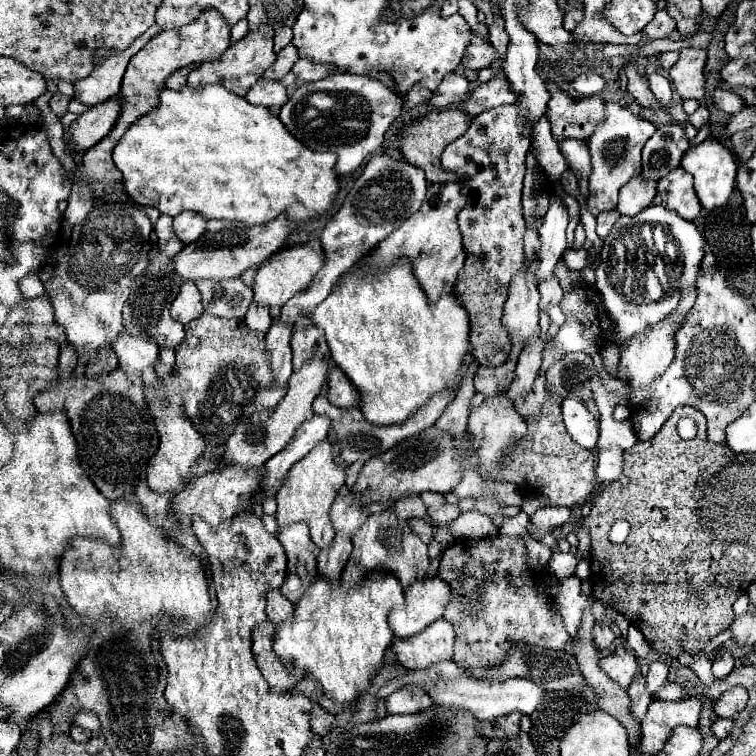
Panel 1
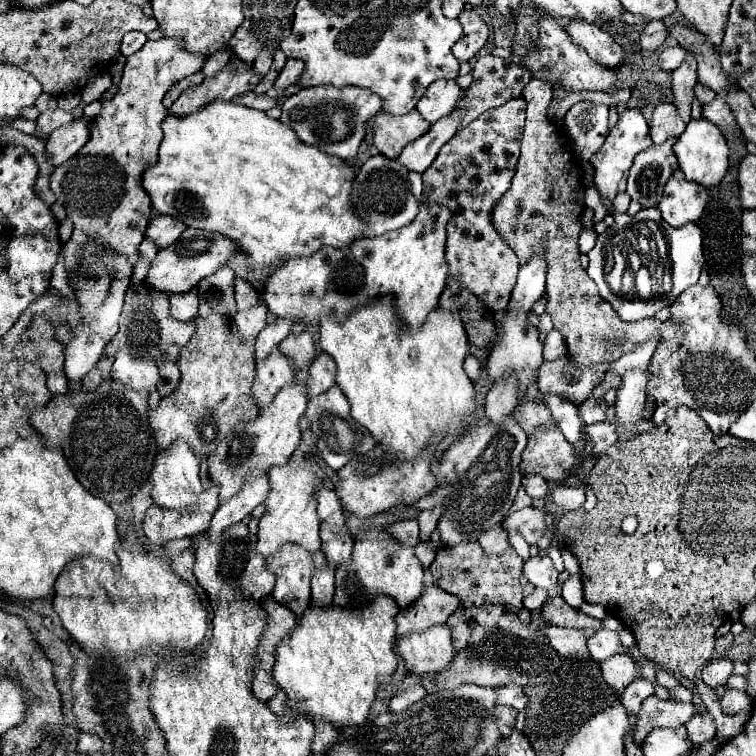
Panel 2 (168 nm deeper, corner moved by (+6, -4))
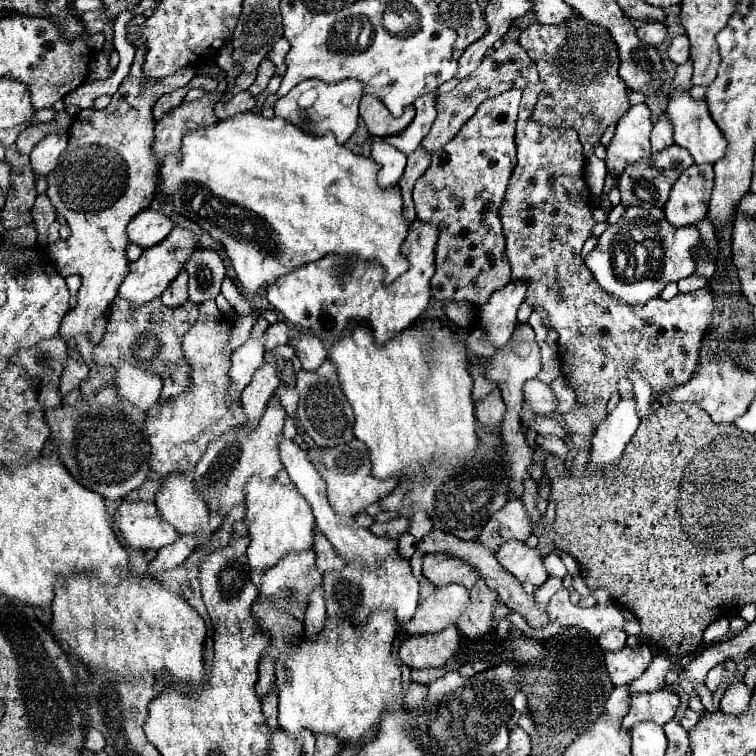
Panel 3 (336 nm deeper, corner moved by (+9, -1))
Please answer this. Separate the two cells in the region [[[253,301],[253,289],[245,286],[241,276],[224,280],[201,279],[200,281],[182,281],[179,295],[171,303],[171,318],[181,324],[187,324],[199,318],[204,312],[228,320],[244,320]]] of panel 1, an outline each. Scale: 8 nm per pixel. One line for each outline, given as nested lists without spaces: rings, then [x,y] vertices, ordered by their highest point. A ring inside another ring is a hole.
[[[241,276],[224,280],[201,279],[194,282],[201,294],[204,312],[214,314],[228,320],[244,320],[245,314],[253,301],[253,289],[245,286]]]
[[[182,281],[179,295],[171,303],[171,318],[187,324],[204,314],[201,294],[193,281]]]

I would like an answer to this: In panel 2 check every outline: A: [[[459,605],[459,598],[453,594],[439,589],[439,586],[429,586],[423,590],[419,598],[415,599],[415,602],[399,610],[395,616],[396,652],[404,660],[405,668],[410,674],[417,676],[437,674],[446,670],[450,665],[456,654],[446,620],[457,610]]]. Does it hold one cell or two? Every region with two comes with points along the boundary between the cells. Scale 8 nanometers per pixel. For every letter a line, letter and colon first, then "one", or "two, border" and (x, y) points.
A: two, border (445, 624), (430, 625), (420, 631), (396, 636)

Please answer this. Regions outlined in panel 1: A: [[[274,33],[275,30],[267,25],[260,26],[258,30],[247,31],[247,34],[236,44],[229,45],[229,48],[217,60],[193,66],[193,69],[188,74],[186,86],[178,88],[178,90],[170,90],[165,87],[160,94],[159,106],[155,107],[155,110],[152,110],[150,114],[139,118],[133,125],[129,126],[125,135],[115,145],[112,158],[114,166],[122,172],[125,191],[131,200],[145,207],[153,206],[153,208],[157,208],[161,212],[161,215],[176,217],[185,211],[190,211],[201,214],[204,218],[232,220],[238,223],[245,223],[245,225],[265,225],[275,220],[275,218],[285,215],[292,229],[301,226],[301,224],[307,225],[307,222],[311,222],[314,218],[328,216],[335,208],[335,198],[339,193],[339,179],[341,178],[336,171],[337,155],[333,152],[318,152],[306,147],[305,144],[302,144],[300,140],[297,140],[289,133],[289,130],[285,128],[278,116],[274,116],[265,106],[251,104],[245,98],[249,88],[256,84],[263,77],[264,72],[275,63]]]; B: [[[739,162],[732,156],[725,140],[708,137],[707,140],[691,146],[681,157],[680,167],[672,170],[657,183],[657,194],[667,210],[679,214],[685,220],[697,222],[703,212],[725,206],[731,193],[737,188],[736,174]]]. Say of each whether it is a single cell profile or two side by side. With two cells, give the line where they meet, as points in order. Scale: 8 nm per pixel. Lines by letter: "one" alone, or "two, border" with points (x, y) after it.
A: two, border (186, 86), (197, 88), (218, 83), (231, 92), (244, 97)
B: two, border (680, 167), (683, 167), (692, 175), (694, 191), (703, 211)

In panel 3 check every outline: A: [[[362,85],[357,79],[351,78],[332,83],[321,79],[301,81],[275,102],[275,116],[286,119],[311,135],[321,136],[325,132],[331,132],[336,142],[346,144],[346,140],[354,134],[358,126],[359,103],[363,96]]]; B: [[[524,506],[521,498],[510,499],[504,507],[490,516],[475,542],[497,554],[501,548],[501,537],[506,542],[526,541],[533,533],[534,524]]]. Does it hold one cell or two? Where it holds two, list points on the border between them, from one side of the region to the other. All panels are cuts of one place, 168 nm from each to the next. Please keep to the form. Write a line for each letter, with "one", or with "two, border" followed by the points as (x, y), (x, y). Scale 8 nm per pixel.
A: one
B: one

